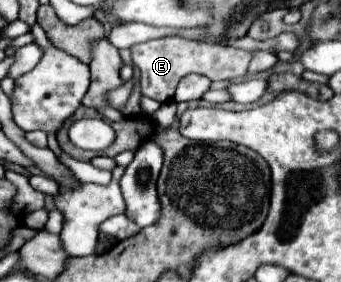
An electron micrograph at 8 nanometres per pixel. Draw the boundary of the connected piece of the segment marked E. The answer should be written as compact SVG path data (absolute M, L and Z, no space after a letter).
M165 36L159 40L149 40L143 44L131 46L131 60L135 68L141 72L141 92L157 102L173 100L175 88L179 80L187 74L203 74L211 80L233 80L243 78L247 74L247 66L251 62L253 52L237 50L223 44L207 44L207 42L193 42L183 36Z

